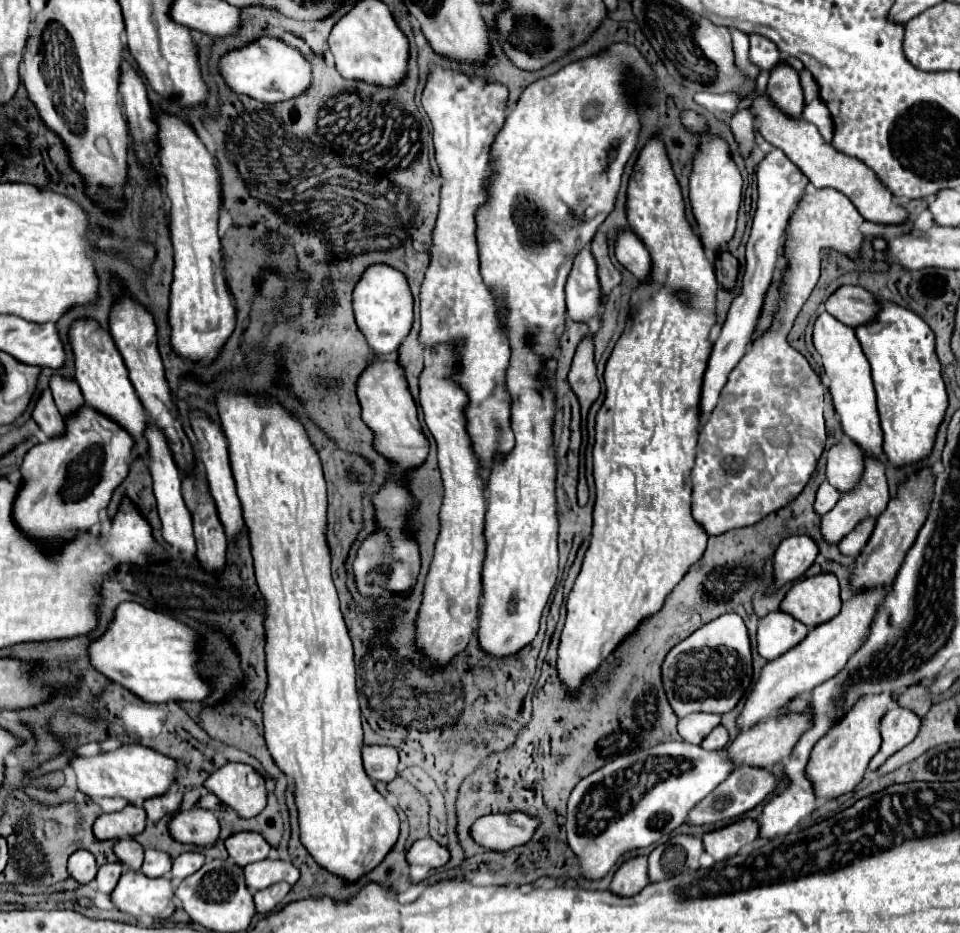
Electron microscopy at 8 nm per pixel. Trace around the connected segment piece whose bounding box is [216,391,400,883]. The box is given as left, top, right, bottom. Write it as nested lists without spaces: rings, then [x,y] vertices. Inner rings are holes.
[[[218,393],[218,413],[222,419],[222,429],[228,439],[228,451],[230,451],[230,465],[238,489],[238,497],[244,509],[244,521],[248,527],[250,535],[250,551],[254,559],[254,571],[256,571],[256,581],[258,589],[264,599],[264,631],[266,631],[266,673],[268,673],[268,685],[266,685],[266,695],[262,701],[262,715],[264,715],[264,735],[266,735],[266,745],[270,755],[274,757],[274,763],[284,771],[286,777],[294,779],[294,803],[298,809],[298,825],[300,825],[300,841],[308,849],[308,853],[314,857],[314,861],[326,869],[328,873],[340,877],[346,883],[356,883],[360,877],[370,873],[374,867],[378,867],[390,847],[396,845],[398,835],[400,835],[400,819],[396,809],[376,791],[368,775],[364,773],[362,767],[362,723],[360,723],[360,705],[358,705],[358,693],[356,693],[356,667],[354,667],[354,651],[352,651],[352,641],[348,635],[348,629],[344,625],[340,607],[338,607],[338,595],[336,587],[332,583],[330,575],[330,549],[326,541],[326,529],[328,529],[328,519],[326,519],[326,509],[328,509],[328,499],[326,499],[326,481],[322,475],[320,459],[300,425],[300,421],[294,419],[292,413],[288,413],[274,397],[258,397],[250,393]]]

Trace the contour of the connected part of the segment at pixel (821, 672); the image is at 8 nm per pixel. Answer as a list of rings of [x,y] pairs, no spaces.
[[[868,589],[862,593],[854,593],[848,601],[842,603],[842,611],[832,617],[830,621],[810,629],[808,637],[798,643],[794,649],[784,653],[782,657],[764,665],[758,683],[754,685],[752,693],[746,699],[746,707],[738,717],[738,725],[742,729],[756,725],[762,719],[768,719],[778,713],[778,709],[786,707],[794,697],[802,693],[810,693],[816,685],[824,683],[826,679],[834,677],[850,659],[850,655],[862,645],[874,613],[882,599],[888,595],[890,589]]]

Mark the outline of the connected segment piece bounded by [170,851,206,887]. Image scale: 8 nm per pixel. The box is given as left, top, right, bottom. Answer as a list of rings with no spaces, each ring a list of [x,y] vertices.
[[[182,853],[180,857],[174,859],[174,865],[172,865],[172,871],[170,871],[170,877],[172,877],[172,885],[176,887],[184,877],[192,875],[194,871],[198,871],[202,865],[204,865],[206,857],[204,853]]]

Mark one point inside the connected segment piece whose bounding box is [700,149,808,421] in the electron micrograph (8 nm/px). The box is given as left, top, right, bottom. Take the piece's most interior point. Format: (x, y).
(780, 182)

